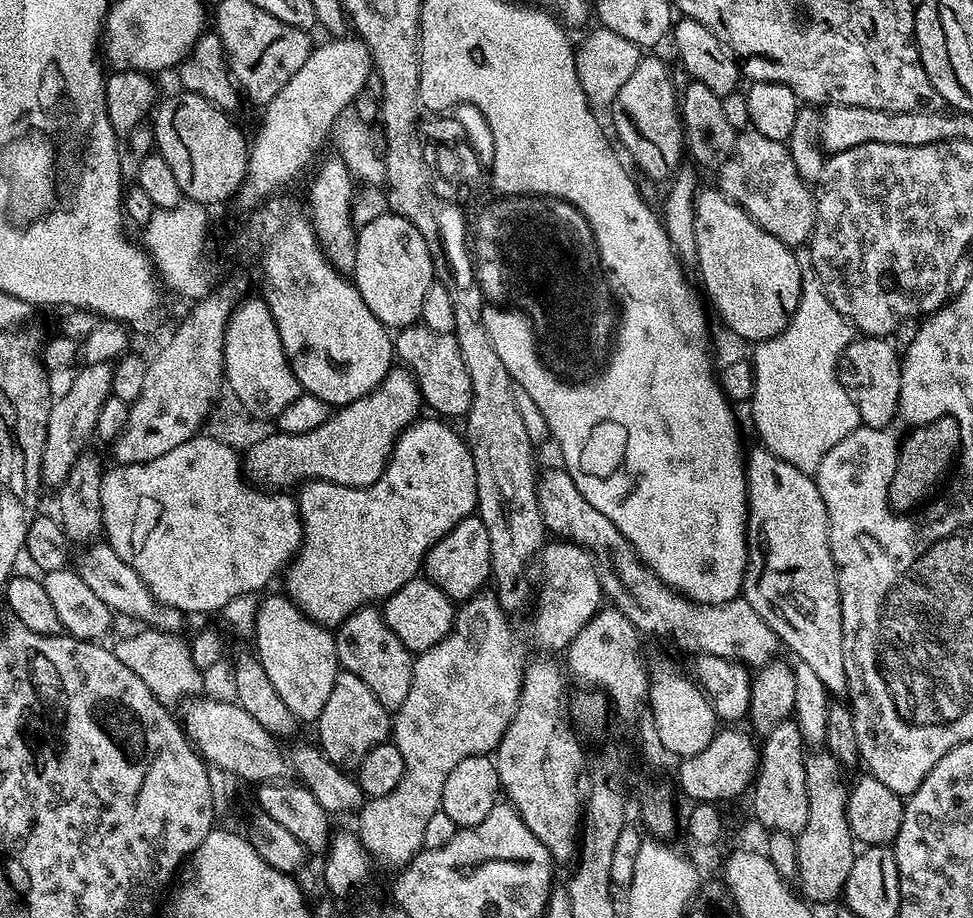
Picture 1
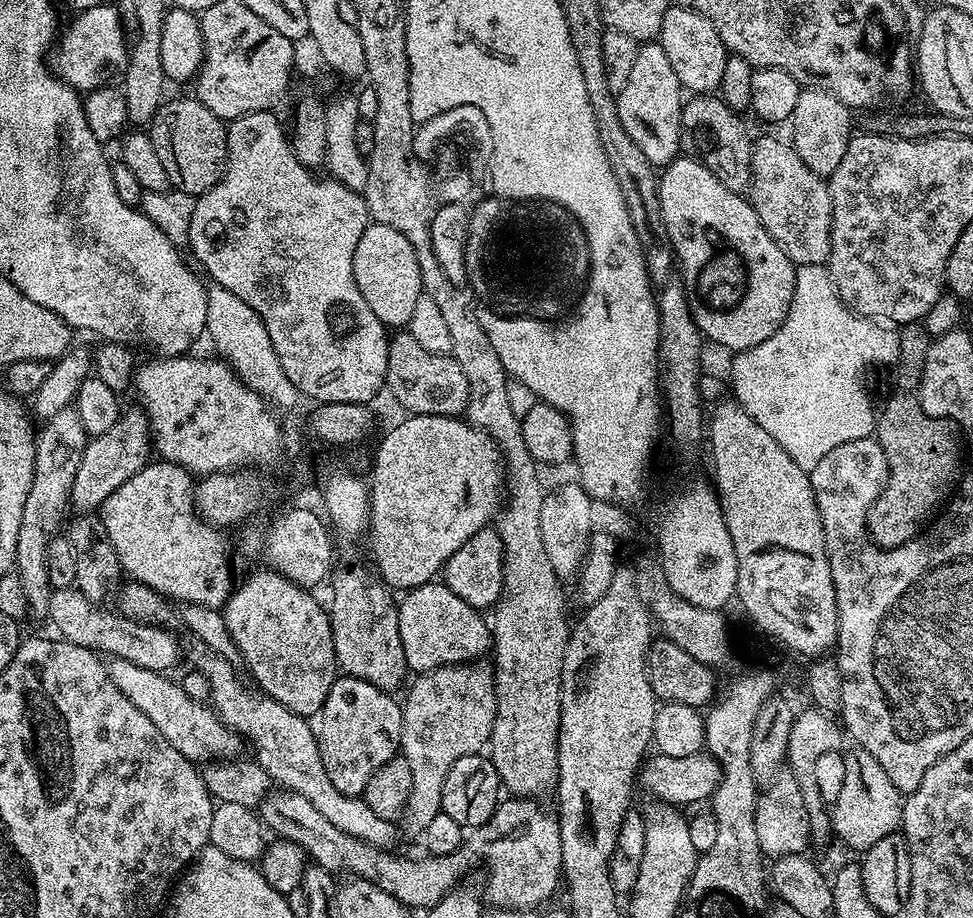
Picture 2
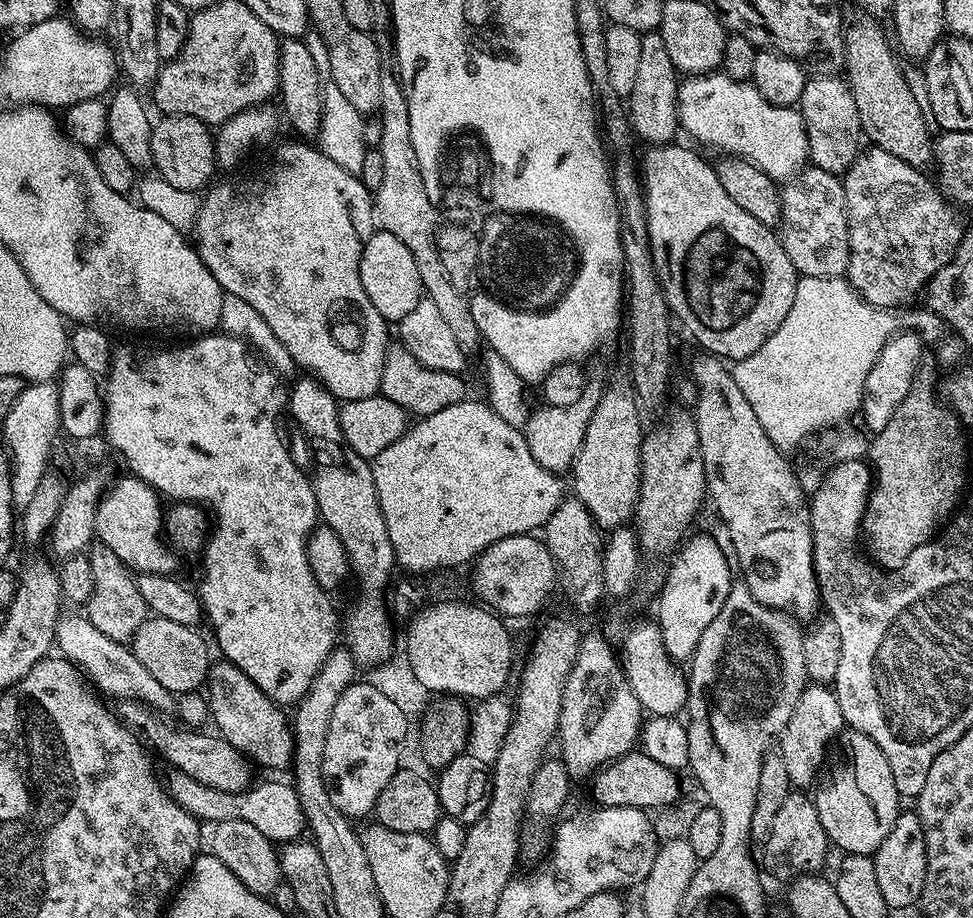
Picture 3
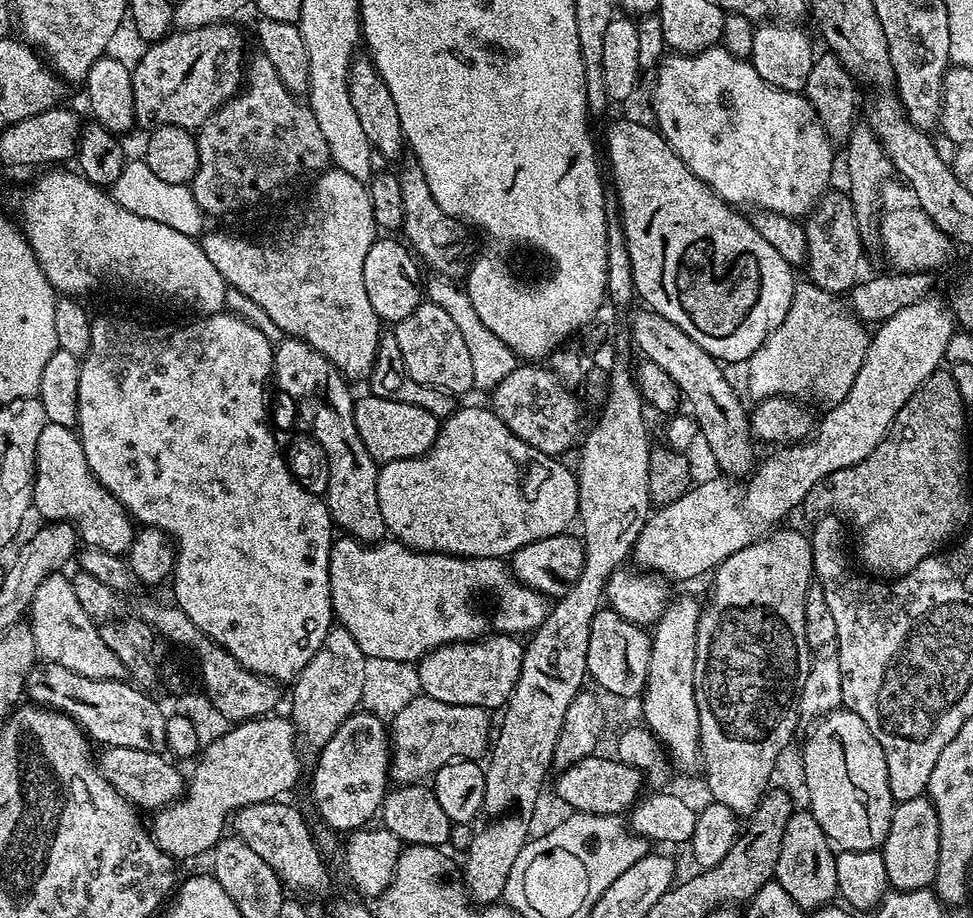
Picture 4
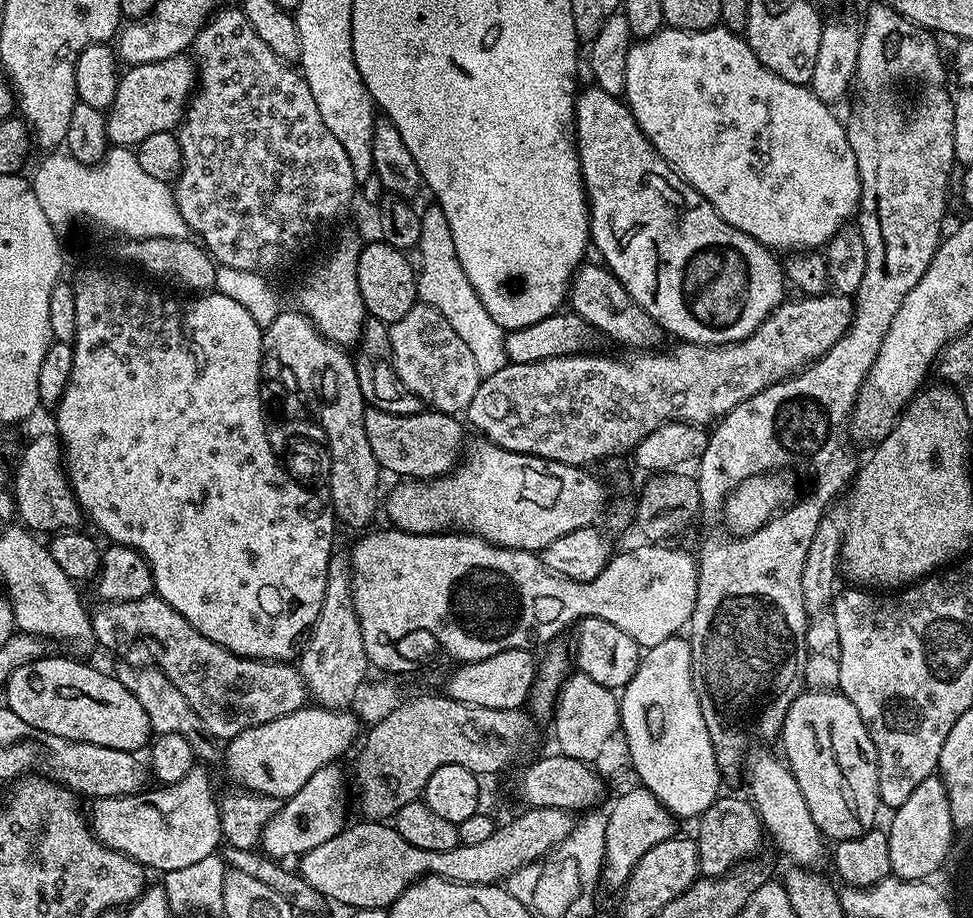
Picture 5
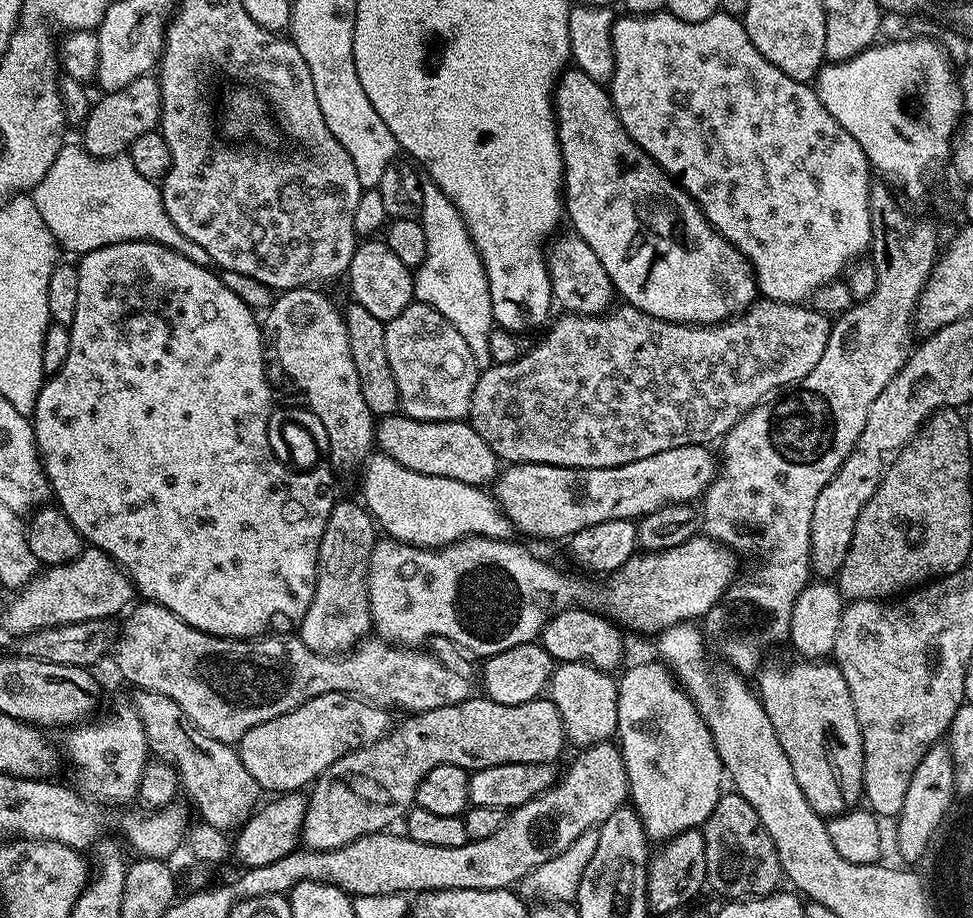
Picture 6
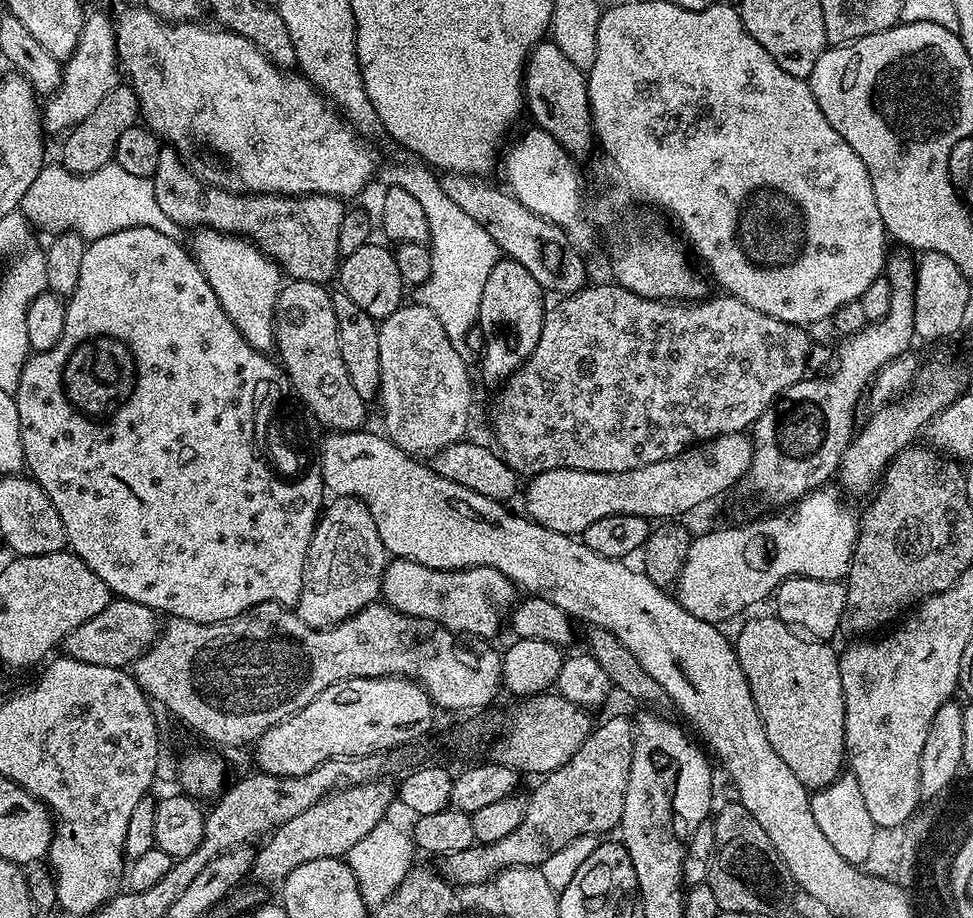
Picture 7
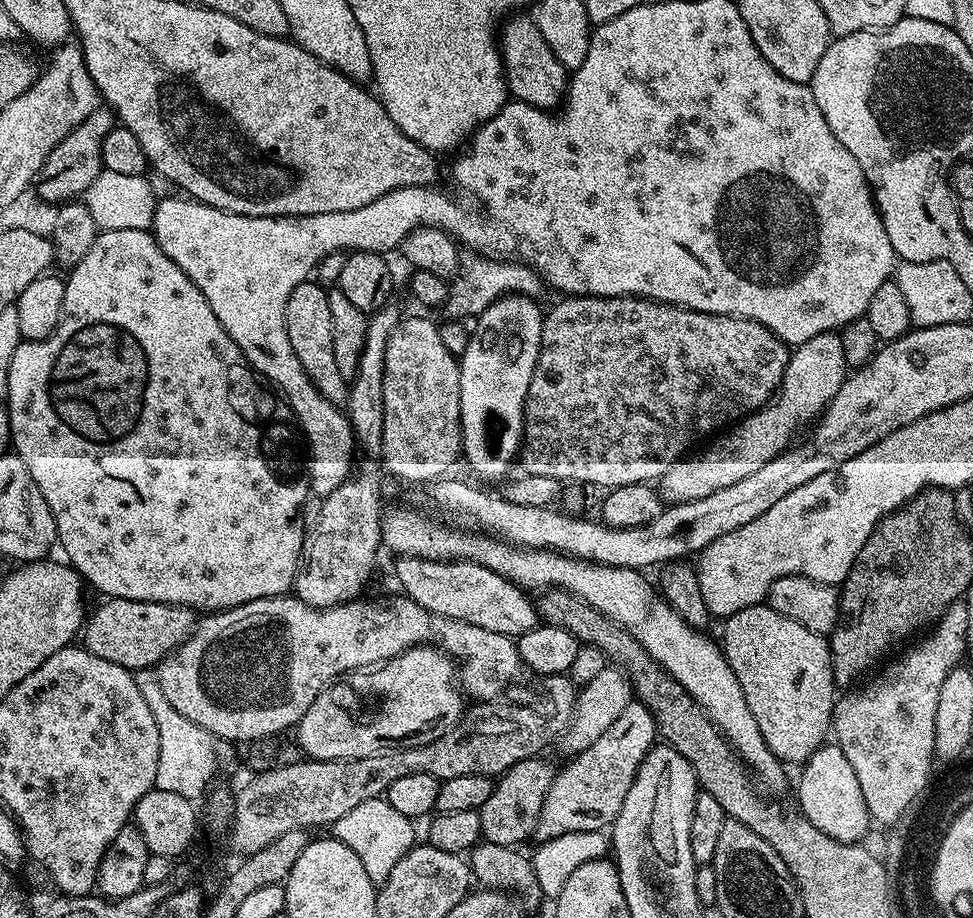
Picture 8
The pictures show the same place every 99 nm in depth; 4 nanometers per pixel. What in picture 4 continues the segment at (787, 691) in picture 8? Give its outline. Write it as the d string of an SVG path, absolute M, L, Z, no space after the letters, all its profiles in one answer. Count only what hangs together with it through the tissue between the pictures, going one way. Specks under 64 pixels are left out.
M835 708L830 714L821 716L811 725L804 740L804 753L800 760L804 763L804 788L808 791L807 811L822 826L826 838L841 852L871 852L883 849L890 834L890 818L894 801L890 794L890 774L886 770L886 754L878 746L878 738L870 734L870 726L858 718L850 709Z

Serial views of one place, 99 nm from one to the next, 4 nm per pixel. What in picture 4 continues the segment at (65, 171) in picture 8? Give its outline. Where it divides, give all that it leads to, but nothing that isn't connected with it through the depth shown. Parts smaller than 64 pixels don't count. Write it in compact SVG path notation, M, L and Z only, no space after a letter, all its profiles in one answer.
M225 22L198 26L198 30L177 31L145 47L148 49L141 54L140 61L131 65L134 114L141 129L178 126L198 130L226 101L240 91L246 79L246 55L244 56L244 36L234 25L235 23Z

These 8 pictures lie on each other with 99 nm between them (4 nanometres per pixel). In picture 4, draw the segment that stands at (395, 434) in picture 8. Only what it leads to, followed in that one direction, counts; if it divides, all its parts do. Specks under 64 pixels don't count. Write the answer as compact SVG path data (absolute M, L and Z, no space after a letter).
M421 302L414 314L394 325L394 335L398 350L402 350L402 362L406 362L406 370L414 382L422 382L431 388L440 388L443 392L453 394L473 391L474 373L466 341L462 339L454 318L450 318L442 306Z

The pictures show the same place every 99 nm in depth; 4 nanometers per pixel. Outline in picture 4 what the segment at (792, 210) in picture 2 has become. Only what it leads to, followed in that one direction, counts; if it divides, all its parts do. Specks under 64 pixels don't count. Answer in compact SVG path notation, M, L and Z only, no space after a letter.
M844 190L825 192L808 213L803 225L804 234L808 239L807 279L822 290L833 294L851 293L853 286L861 279L860 263L866 255L858 230L858 218L854 214L852 197Z

